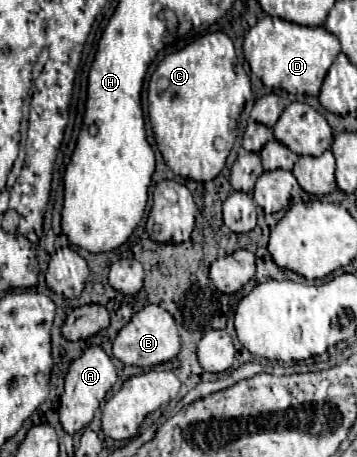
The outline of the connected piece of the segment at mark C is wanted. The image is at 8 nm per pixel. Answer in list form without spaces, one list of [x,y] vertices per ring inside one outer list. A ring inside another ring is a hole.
[[[209,32],[187,44],[183,50],[167,54],[149,82],[149,120],[155,142],[173,174],[197,182],[213,180],[225,166],[225,160],[237,138],[237,120],[243,112],[245,100],[251,96],[251,82],[237,62],[233,42],[223,32]]]

